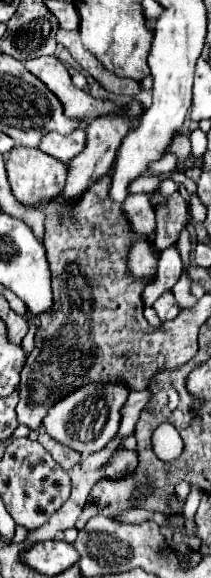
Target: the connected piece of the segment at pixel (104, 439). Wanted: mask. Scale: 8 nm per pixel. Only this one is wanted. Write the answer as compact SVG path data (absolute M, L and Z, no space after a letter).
M94 382L94 386L82 386L82 390L74 390L74 394L68 394L48 410L44 416L46 432L82 456L90 456L102 450L118 432L120 410L128 394L130 388L124 382Z

